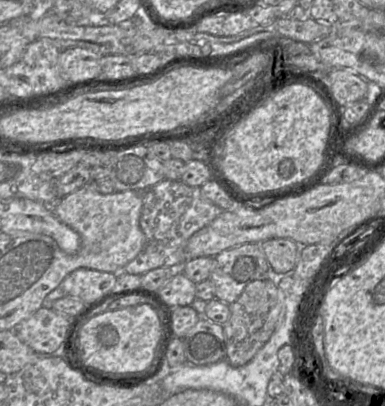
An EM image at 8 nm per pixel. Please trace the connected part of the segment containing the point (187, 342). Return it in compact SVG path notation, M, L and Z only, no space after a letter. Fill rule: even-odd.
M198 298L190 305L199 314L199 321L182 339L186 363L205 366L226 359L226 344L223 325L205 317L207 302Z

